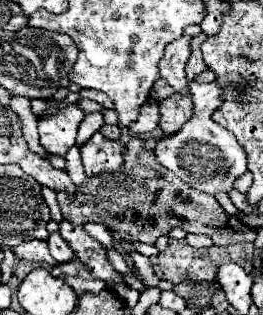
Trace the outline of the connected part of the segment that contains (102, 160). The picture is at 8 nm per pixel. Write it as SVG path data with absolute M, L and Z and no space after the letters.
M99 132L91 136L87 144L81 146L81 160L87 176L97 176L101 172L115 172L123 168L125 142L103 138Z

